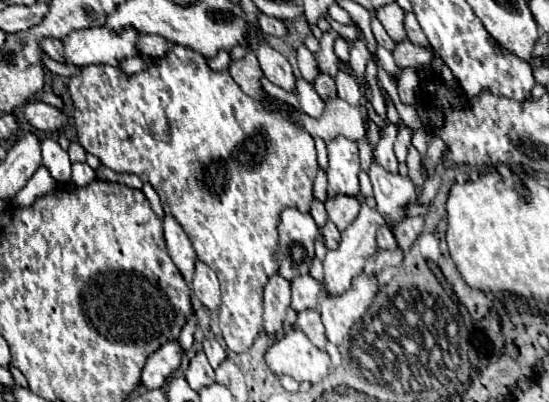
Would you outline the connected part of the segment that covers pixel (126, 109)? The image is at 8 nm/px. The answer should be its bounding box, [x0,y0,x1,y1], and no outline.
[69,46,319,354]

